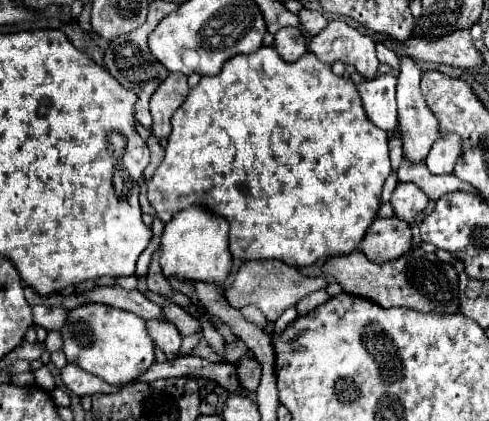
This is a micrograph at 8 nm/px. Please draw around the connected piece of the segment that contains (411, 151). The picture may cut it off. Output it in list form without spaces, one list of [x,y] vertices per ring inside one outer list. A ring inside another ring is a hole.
[[[402,58],[400,76],[398,76],[398,84],[396,84],[396,102],[398,102],[398,120],[400,120],[404,158],[412,164],[422,162],[426,158],[426,154],[430,152],[432,144],[440,136],[438,134],[438,118],[432,114],[432,110],[428,108],[428,104],[420,92],[420,78],[422,78],[420,68],[410,58]]]

